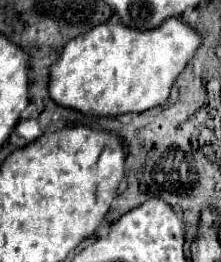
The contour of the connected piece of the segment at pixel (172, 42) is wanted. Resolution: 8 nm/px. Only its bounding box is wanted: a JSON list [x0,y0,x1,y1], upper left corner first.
[48,17,200,115]

